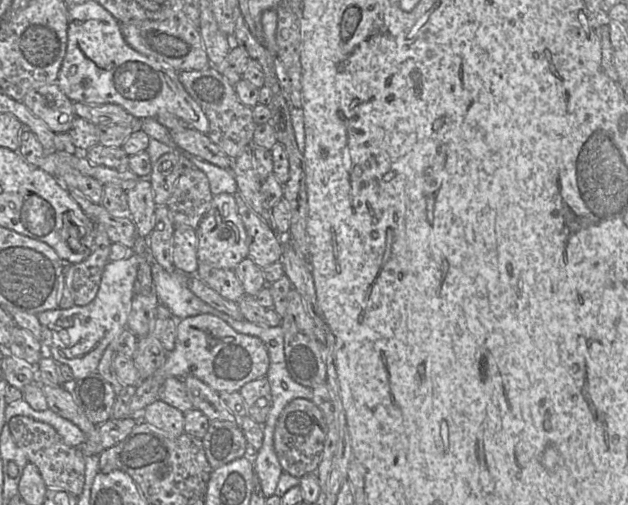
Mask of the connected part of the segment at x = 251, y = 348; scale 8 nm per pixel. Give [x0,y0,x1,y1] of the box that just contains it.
[128,314,269,414]

